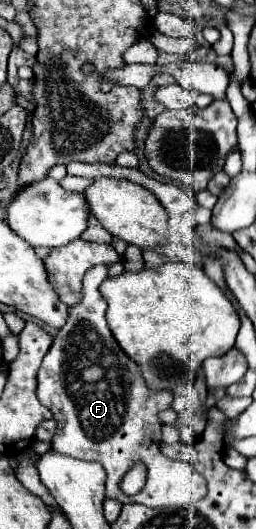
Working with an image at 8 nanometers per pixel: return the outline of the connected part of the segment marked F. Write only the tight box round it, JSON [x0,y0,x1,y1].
[37,265,207,507]

